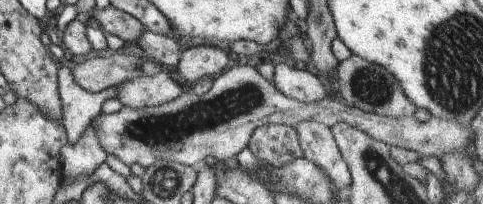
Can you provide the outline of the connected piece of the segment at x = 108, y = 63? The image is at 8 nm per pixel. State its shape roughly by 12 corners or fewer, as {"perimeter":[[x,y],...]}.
{"perimeter":[[107,49],[70,64],[73,79],[97,93],[135,75],[140,58]]}

